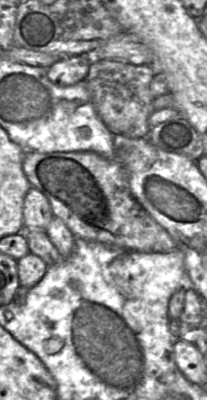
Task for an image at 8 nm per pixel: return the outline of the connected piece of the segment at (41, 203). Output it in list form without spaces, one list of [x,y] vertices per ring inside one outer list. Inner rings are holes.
[[[31,187],[24,199],[24,232],[27,229],[46,230],[53,218],[47,197],[35,187]]]

